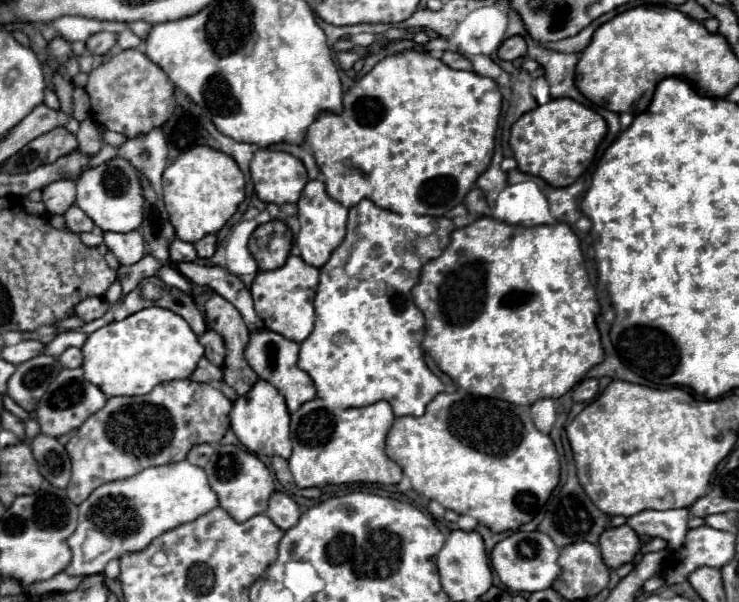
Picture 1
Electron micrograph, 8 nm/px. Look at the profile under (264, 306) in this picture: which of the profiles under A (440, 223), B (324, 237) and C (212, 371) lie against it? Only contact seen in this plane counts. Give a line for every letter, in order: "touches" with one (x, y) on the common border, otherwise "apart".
A: touches (313, 308)
B: touches (308, 264)
C: apart

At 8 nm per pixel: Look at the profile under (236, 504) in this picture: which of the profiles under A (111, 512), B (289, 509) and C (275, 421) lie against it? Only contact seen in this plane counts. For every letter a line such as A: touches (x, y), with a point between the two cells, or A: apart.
A: touches (210, 486)
B: touches (268, 501)
C: touches (249, 451)

